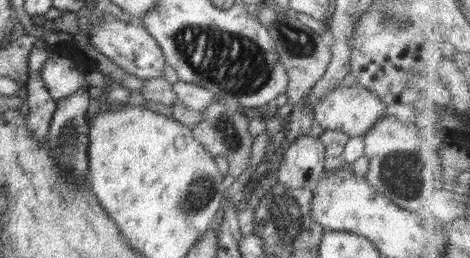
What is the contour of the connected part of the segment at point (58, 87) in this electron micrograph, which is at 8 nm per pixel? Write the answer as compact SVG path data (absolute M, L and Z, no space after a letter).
M51 55L41 68L40 76L45 82L47 93L54 100L69 97L79 89L88 89L90 85L85 80L89 73L89 65L85 59L72 61L68 57Z

